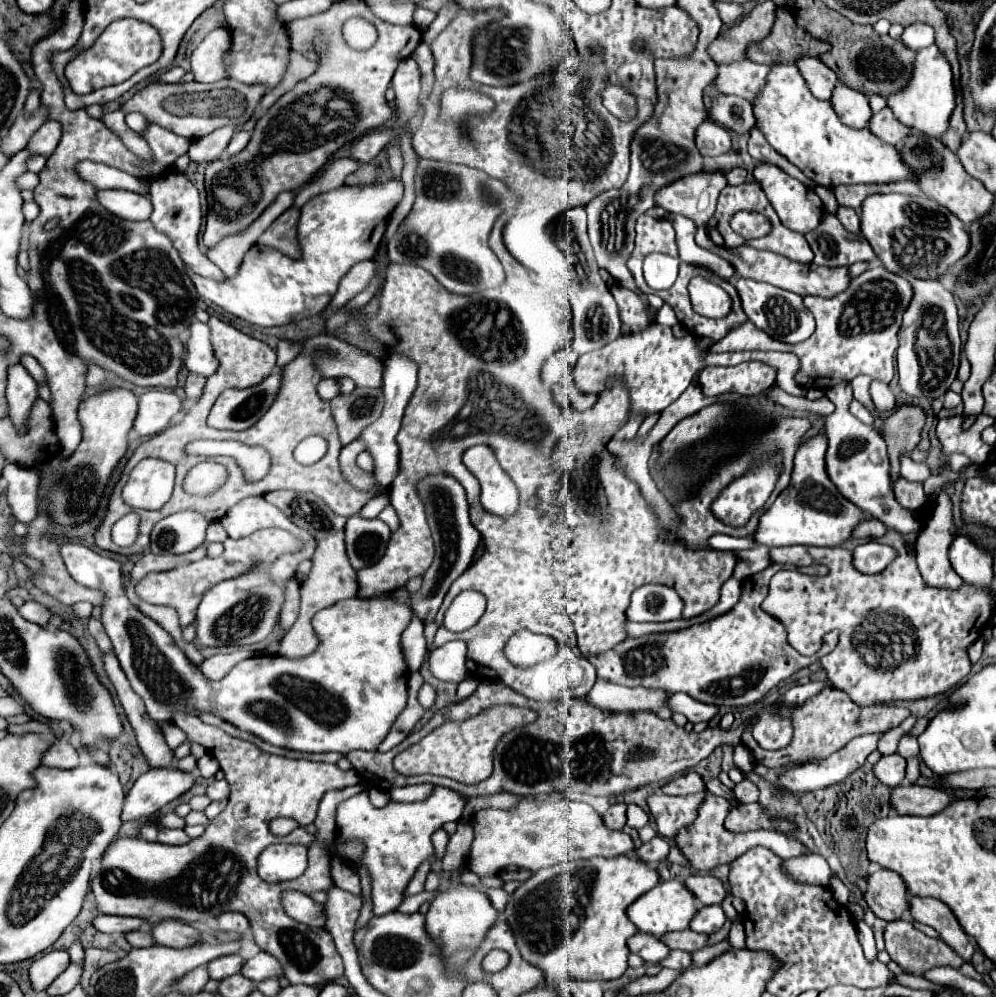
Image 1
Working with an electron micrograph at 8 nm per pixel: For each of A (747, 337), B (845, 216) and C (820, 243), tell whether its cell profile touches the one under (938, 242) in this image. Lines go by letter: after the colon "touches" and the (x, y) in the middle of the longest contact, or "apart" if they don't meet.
A: touches (892, 271)
B: touches (859, 221)
C: touches (870, 245)

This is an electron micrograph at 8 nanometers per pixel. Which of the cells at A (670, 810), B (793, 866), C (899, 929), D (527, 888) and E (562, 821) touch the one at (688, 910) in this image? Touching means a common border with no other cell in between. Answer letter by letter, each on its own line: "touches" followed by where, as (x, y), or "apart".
A: apart
B: apart
C: apart
D: touches (632, 903)
E: apart

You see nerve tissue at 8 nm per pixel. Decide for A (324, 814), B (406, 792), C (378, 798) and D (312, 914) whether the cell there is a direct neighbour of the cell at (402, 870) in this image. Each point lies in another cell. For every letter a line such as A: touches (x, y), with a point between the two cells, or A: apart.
A: touches (343, 801)
B: touches (413, 801)
C: touches (372, 804)
D: apart

